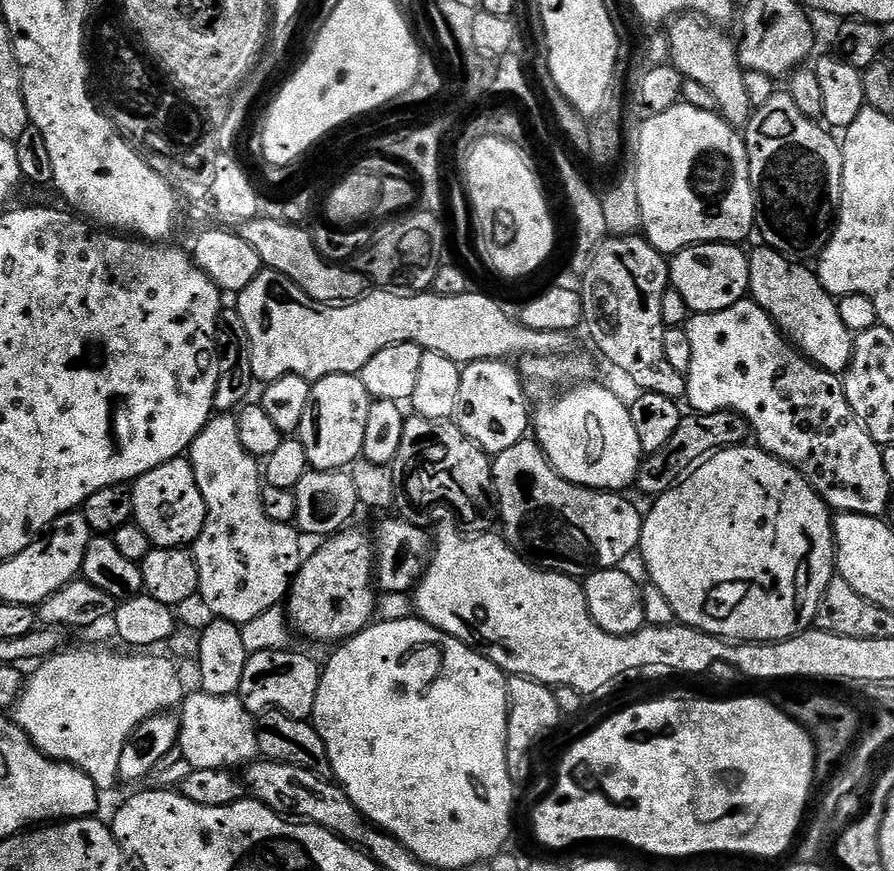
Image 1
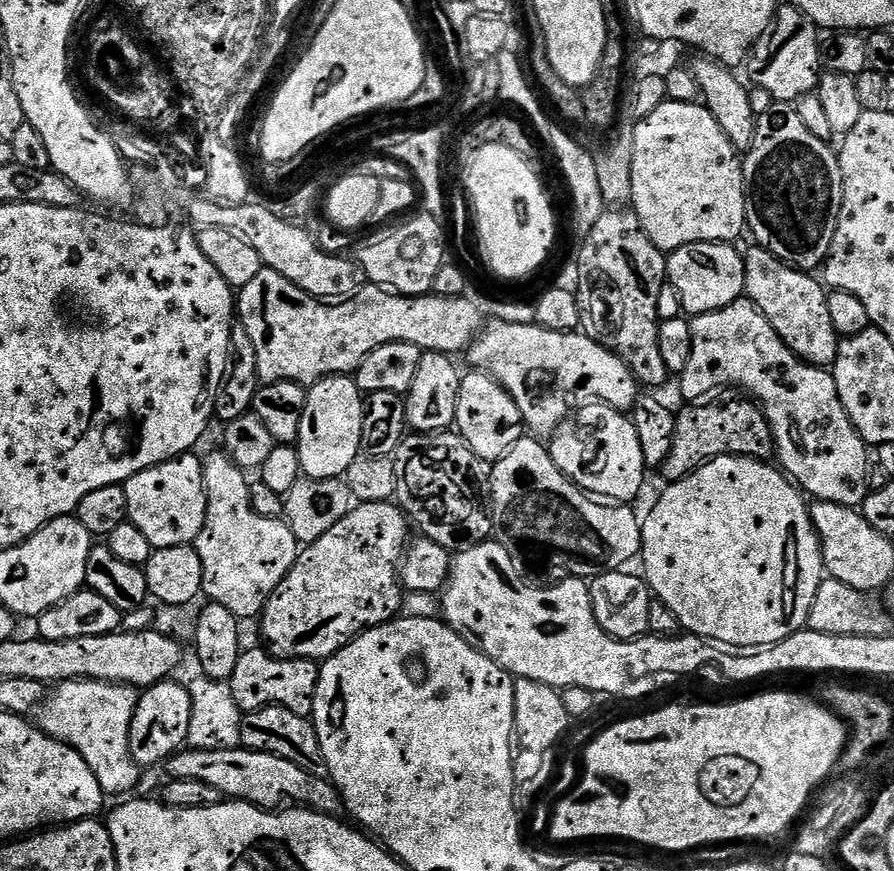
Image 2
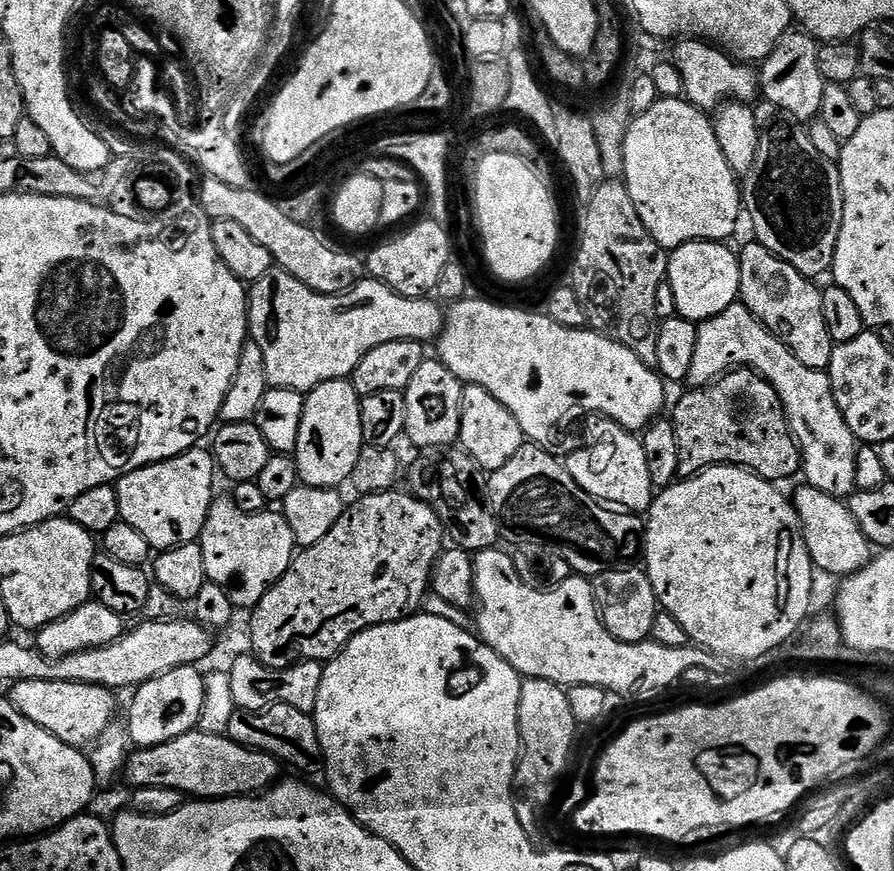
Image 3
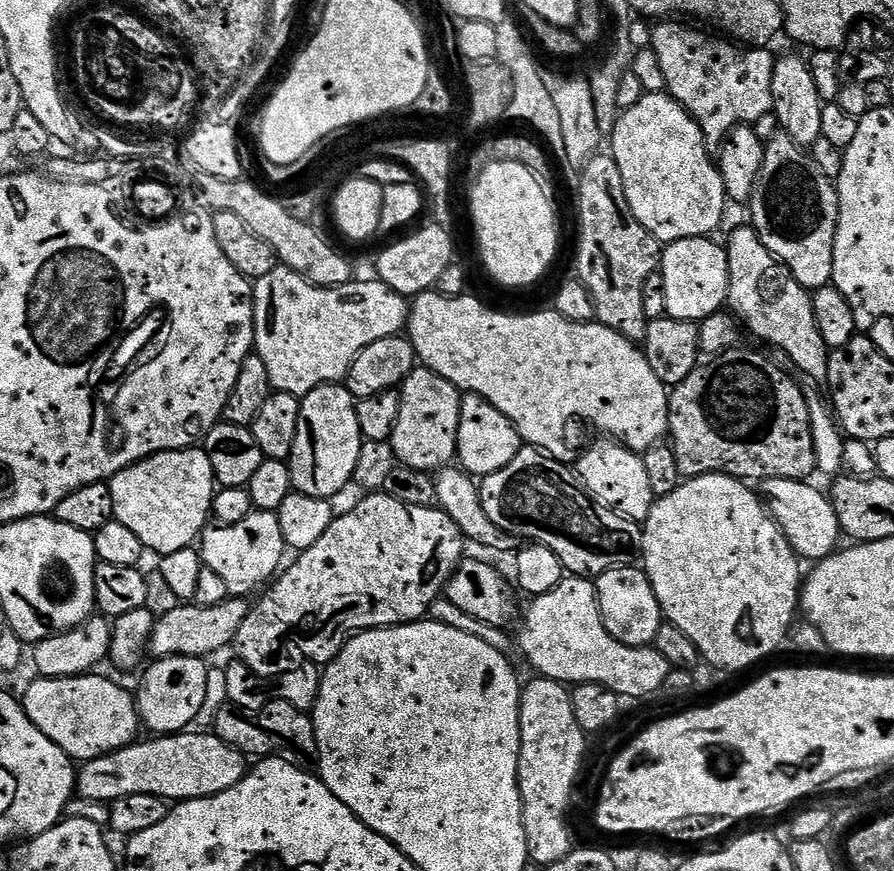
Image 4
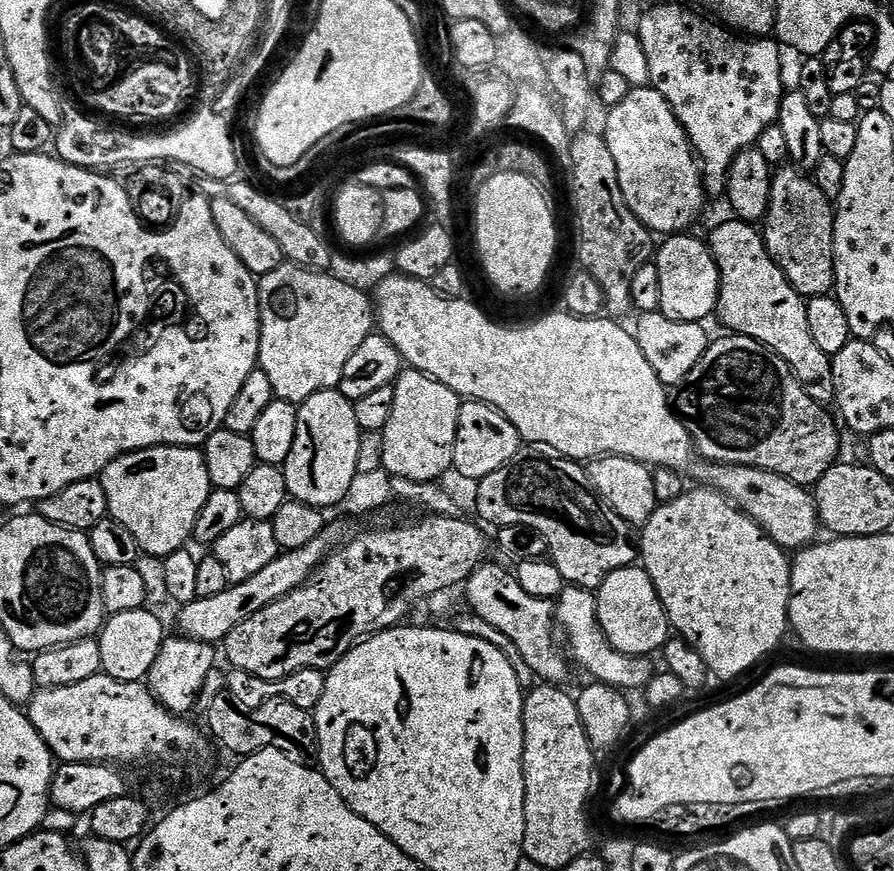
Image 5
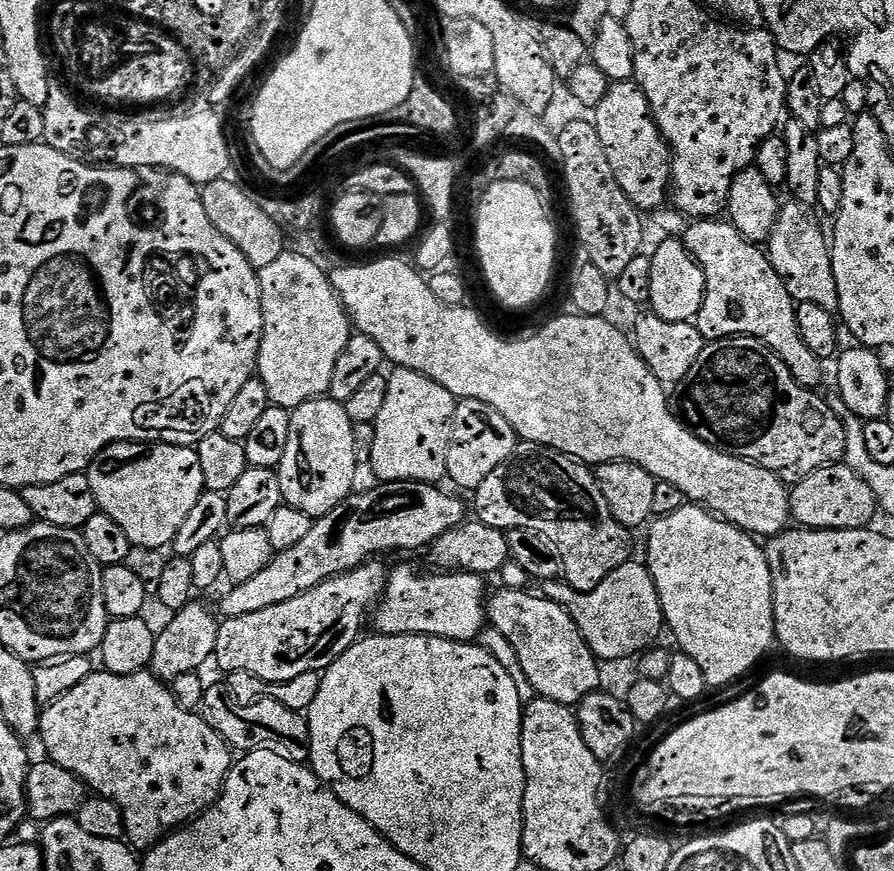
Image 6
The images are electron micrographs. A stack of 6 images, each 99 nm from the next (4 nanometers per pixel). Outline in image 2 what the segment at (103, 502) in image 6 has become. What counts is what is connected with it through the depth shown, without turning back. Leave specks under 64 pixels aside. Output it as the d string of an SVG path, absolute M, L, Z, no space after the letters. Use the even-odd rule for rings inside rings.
M196 454L177 456L153 468L142 470L125 480L128 520L151 542L153 549L195 545L202 534L208 509L208 491L204 485L204 465Z

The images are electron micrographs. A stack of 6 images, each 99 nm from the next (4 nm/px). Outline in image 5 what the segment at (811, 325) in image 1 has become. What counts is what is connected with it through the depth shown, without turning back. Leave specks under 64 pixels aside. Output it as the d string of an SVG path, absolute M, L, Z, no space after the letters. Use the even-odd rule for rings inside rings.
M728 218L713 230L706 243L720 271L720 297L715 315L728 327L725 329L737 336L754 338L778 354L807 387L814 402L831 405L834 401L832 357L822 354L822 349L814 343L806 319L805 297L794 290L786 274L772 261L763 235L744 220Z

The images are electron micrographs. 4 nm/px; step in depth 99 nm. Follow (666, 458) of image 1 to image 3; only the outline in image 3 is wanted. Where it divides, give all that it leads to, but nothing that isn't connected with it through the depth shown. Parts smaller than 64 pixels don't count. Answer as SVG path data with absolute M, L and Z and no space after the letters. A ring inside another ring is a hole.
M737 368L724 373L719 380L711 384L693 387L676 404L670 413L672 426L676 431L678 454L680 455L680 476L687 478L703 472L713 464L736 464L739 468L748 468L763 480L781 482L801 471L800 447L797 446L792 432L788 428L788 419L784 417L784 407L770 382L766 382L750 368Z

